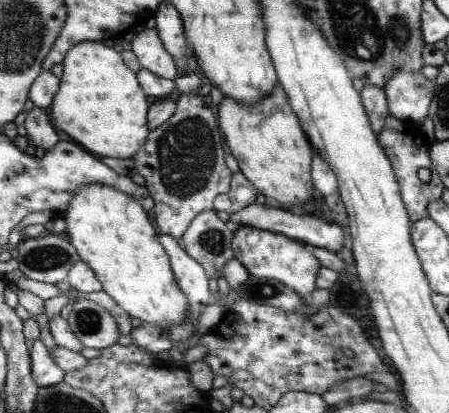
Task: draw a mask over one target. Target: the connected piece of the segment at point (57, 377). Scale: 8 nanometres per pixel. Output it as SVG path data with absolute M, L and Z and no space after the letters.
M35 339L32 348L34 377L40 387L54 387L64 382L67 371L54 359L52 351L42 339Z

